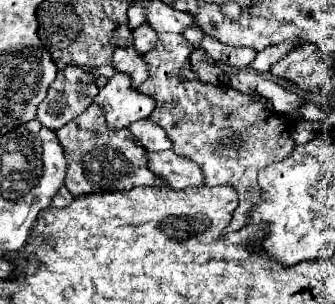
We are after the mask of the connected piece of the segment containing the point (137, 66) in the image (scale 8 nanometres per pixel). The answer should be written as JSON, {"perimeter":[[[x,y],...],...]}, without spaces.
{"perimeter":[[[132,47],[116,49],[112,55],[112,67],[116,73],[130,75],[130,85],[138,87],[144,79],[148,79],[148,67],[144,67],[142,55],[136,53]]]}

